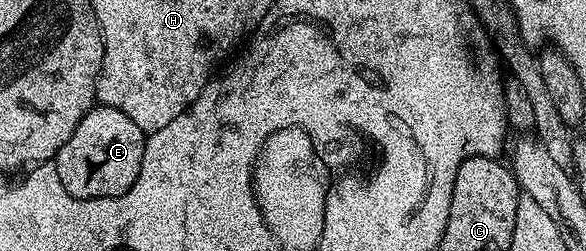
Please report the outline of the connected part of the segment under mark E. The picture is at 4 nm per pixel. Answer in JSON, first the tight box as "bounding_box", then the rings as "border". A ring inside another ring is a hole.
{"bounding_box":[53,104,147,199],"border":[[[96,104],[77,123],[77,131],[69,135],[69,143],[61,147],[61,151],[53,159],[53,164],[65,191],[69,195],[81,199],[97,199],[98,197],[119,197],[133,187],[139,178],[141,163],[143,162],[143,148],[147,137],[122,111],[117,107]],[[77,147],[89,147],[87,155],[79,155]],[[91,167],[91,171],[89,171]]]}

